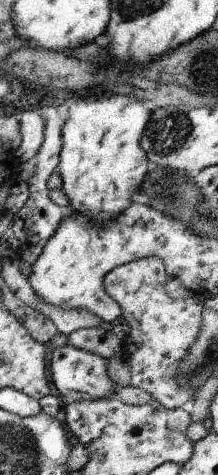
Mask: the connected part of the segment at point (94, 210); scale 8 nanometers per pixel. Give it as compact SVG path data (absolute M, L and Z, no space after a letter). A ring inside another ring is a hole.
M97 95L97 97L74 96L64 107L65 126L62 130L62 151L59 173L63 188L69 197L69 209L81 212L96 220L110 220L132 205L132 195L140 193L146 174L151 169L149 155L142 149L141 141L152 119L152 111L133 95Z

